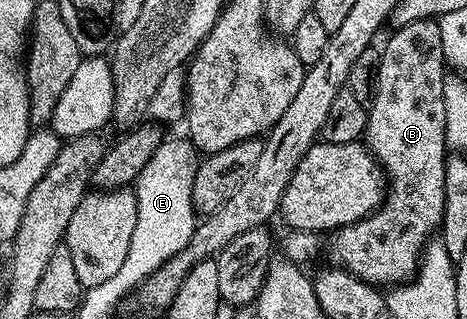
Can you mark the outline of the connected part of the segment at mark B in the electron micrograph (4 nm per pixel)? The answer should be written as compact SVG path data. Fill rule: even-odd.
M436 19L427 21L415 21L414 23L406 23L406 27L395 30L391 34L393 37L389 39L385 45L382 45L380 55L380 66L378 67L378 75L376 76L376 93L372 96L372 104L367 106L368 110L368 127L364 130L363 140L368 146L368 150L372 152L372 156L376 159L376 164L384 170L386 174L386 192L384 200L380 208L376 209L368 217L363 217L360 221L355 221L353 225L341 225L339 229L331 234L332 237L326 241L326 249L328 245L328 257L333 266L345 269L347 273L353 273L356 277L361 277L368 284L377 287L395 287L402 285L406 281L411 281L416 275L417 269L420 267L420 259L424 252L425 245L428 244L430 238L439 230L440 220L444 214L444 163L446 160L446 146L444 144L444 136L446 135L446 103L442 95L442 87L446 76L446 62L442 49L441 32L439 31L439 23Z

